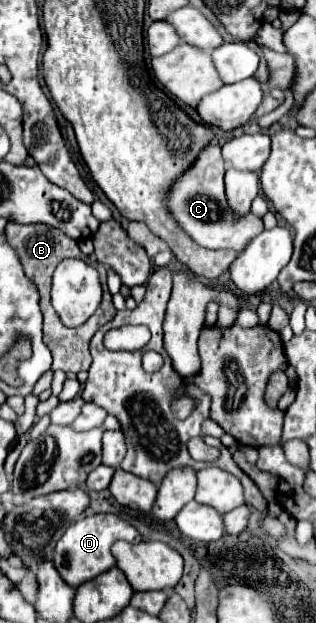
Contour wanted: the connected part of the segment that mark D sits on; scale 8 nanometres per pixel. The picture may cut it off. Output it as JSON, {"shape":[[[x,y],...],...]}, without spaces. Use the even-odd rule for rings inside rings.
{"shape":[[[111,513],[85,517],[81,521],[75,521],[65,531],[65,535],[57,541],[55,555],[53,555],[53,565],[55,565],[57,573],[61,575],[61,579],[69,587],[77,589],[81,583],[91,581],[99,573],[105,573],[111,567],[115,567],[115,557],[111,555],[111,545],[119,539],[129,541],[129,543],[139,543],[141,535],[133,525],[129,525],[127,521],[123,521],[123,519],[119,519],[117,515],[111,515]]]}

